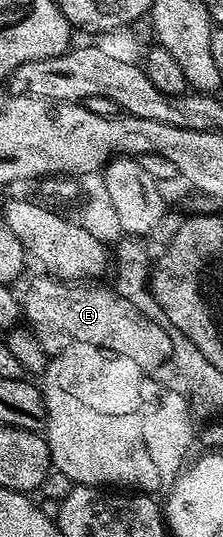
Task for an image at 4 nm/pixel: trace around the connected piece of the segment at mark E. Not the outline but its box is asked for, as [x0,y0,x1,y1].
[21,275,171,369]

